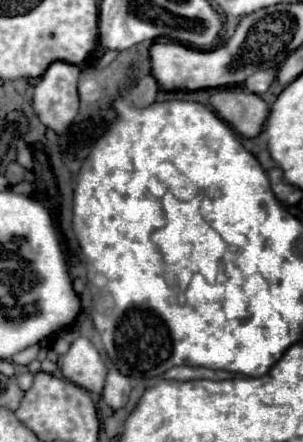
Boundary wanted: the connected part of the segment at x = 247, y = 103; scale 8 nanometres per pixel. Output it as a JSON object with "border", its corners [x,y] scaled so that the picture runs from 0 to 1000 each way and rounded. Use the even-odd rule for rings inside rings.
{"border":[[[723,204],[690,222],[683,235],[716,253],[716,262],[729,262],[729,271],[756,276],[809,312],[842,312],[881,267],[881,240],[868,249],[861,222],[828,208]]]}

